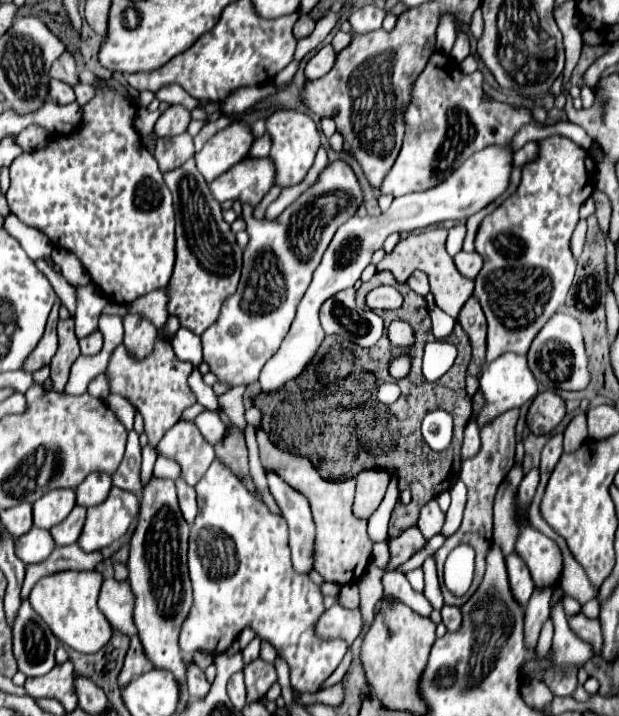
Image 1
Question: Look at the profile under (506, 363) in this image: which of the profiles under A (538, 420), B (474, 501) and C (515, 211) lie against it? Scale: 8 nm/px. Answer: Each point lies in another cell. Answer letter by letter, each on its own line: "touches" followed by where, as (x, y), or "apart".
A: touches (534, 396)
B: touches (494, 418)
C: touches (505, 353)

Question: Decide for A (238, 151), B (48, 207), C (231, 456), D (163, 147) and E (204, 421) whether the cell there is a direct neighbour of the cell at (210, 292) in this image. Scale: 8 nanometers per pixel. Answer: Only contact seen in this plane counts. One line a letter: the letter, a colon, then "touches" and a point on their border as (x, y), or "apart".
A: touches (199, 171)
B: touches (175, 226)
C: apart
D: touches (179, 165)
E: apart

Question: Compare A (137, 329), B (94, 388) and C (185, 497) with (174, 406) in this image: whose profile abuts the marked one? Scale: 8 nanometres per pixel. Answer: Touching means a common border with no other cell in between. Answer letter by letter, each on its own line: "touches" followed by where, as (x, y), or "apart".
A: touches (137, 357)
B: touches (108, 382)
C: apart

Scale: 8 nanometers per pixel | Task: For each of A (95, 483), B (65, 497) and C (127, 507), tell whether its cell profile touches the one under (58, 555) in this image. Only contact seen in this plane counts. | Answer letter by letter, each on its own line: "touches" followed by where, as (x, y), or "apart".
A: apart
B: apart
C: touches (86, 551)

